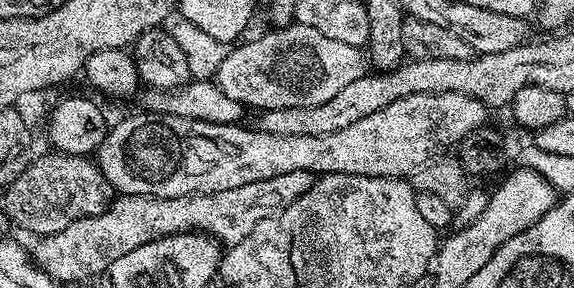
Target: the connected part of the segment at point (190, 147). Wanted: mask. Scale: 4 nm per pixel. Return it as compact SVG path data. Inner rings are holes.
M426 93L425 95L405 95L397 99L397 103L389 103L389 107L381 107L381 111L373 111L365 119L345 127L342 131L333 131L333 135L269 135L263 133L258 127L246 129L246 124L218 125L217 123L205 123L197 119L185 119L177 115L161 115L138 111L132 117L119 121L107 130L107 137L101 143L97 151L97 164L105 179L109 179L112 190L119 195L145 195L146 197L187 197L190 193L212 193L213 191L233 191L233 187L241 187L244 183L261 183L261 179L273 179L273 175L285 175L289 171L309 171L316 175L324 173L344 173L345 175L369 175L370 177L402 177L410 178L415 170L420 169L424 163L432 160L436 155L442 154L450 147L458 146L465 135L484 128L488 124L489 110L477 99L460 93Z

